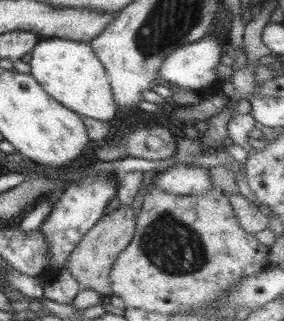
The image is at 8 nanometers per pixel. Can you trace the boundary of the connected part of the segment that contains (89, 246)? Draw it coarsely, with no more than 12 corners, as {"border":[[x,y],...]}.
{"border":[[120,206],[80,240],[66,269],[112,295],[110,269],[133,240],[136,214]]}

